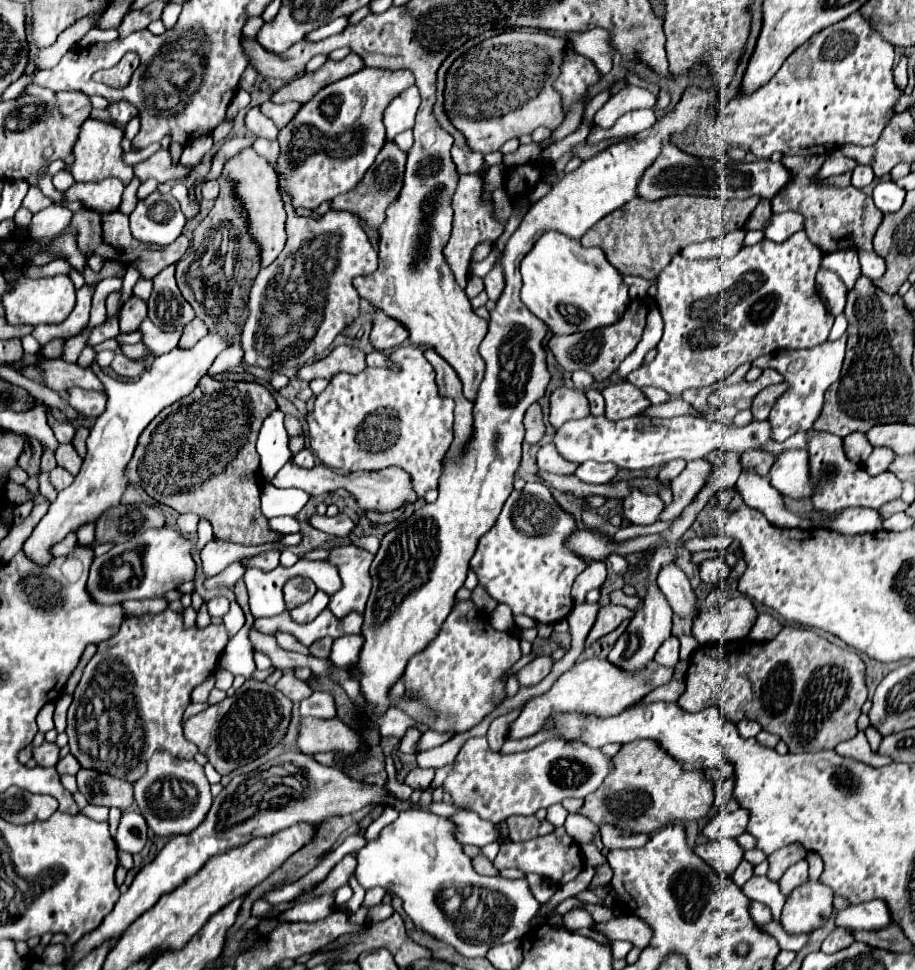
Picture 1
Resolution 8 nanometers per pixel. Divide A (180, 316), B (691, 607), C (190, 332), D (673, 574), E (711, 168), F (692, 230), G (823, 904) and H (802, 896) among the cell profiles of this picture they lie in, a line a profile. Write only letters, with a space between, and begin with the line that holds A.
A
B D
C
E
F
G H

